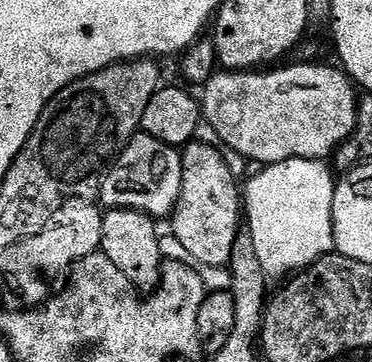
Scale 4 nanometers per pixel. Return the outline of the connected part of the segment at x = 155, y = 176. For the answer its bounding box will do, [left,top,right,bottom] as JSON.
[97,131,183,218]

